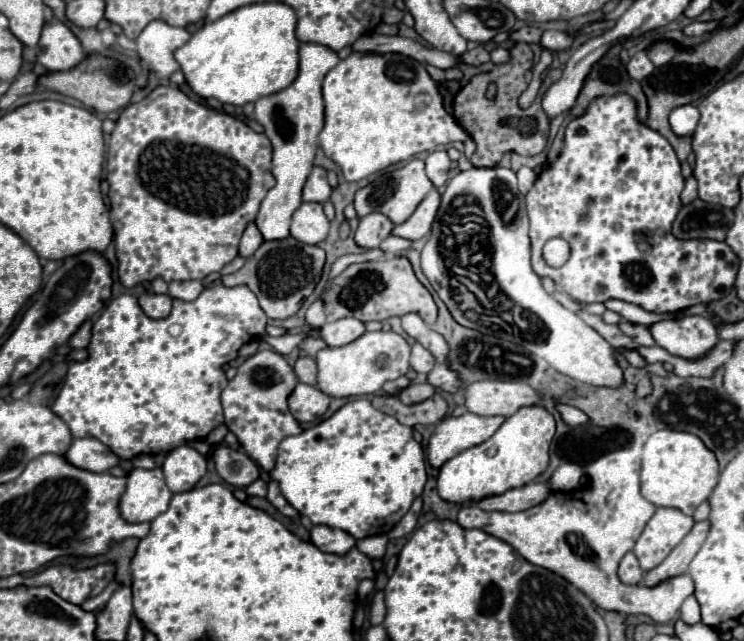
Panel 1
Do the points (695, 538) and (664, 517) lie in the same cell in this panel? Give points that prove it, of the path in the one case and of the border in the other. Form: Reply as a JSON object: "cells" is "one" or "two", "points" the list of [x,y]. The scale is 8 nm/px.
{"cells":"two","points":[[646,573],[659,566],[673,551],[673,548],[689,534],[691,528],[696,523]]}

